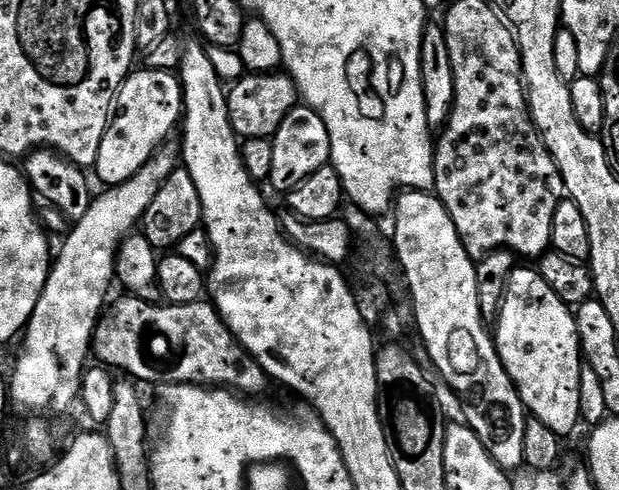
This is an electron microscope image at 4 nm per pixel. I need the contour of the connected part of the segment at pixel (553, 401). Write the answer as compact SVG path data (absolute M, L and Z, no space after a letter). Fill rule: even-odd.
M518 267L507 279L507 291L503 295L501 312L497 315L495 328L497 328L497 333L495 329L497 353L501 356L507 375L511 375L513 386L516 387L526 410L532 417L539 419L539 423L551 427L551 431L555 431L557 437L568 438L568 433L575 432L577 425L582 424L579 407L579 379L583 358L574 310L565 305L563 299L559 299L559 295L555 295L551 287L547 287L547 283L543 283L541 274L536 268Z

